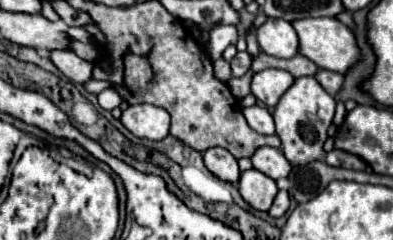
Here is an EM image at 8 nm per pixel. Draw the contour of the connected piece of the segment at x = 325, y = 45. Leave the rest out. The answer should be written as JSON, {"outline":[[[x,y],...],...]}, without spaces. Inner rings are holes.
{"outline":[[[299,18],[291,24],[299,36],[299,54],[313,60],[319,68],[345,74],[347,68],[357,62],[359,48],[355,44],[355,36],[337,18]]]}

